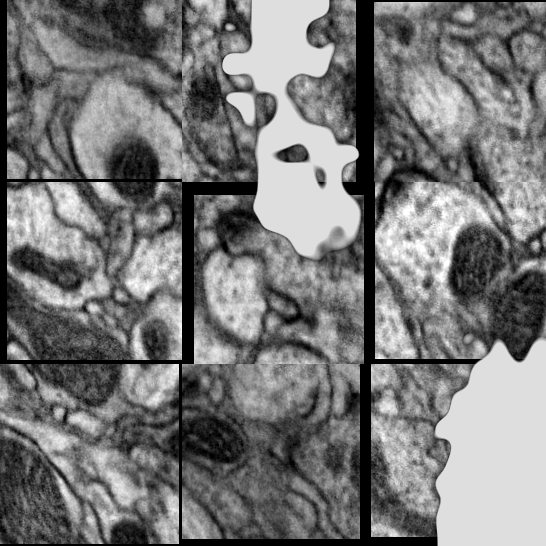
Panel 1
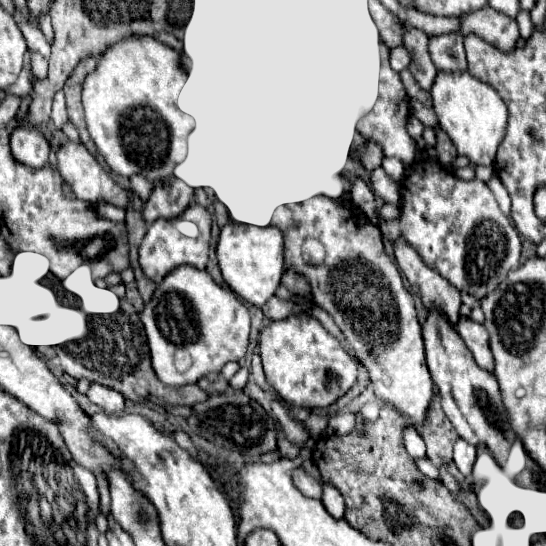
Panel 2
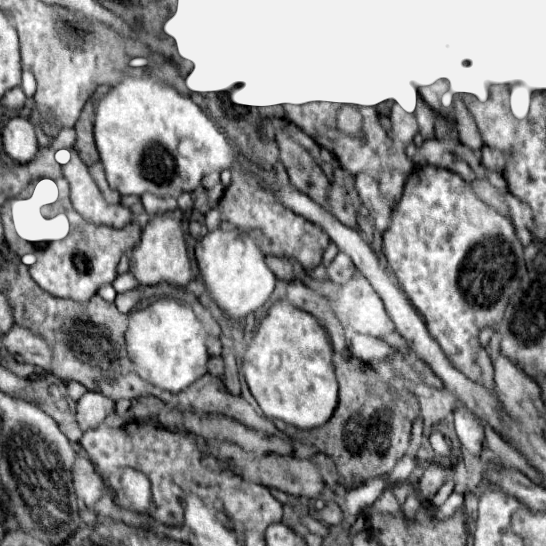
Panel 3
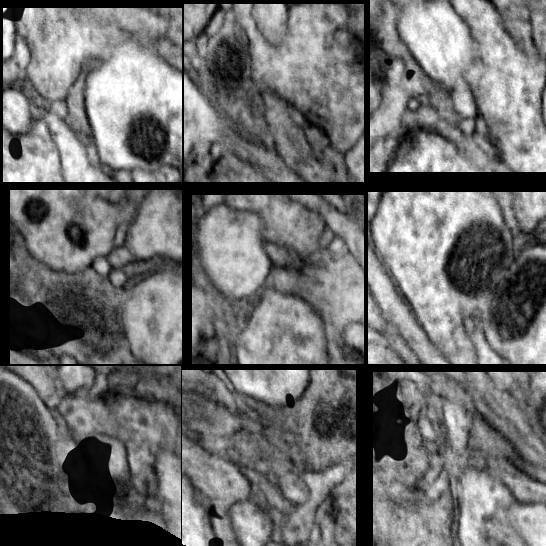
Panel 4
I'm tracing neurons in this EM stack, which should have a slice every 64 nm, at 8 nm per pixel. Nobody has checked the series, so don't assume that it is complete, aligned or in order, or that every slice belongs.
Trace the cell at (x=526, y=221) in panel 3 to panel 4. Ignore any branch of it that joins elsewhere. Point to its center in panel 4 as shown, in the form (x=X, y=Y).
(x=503, y=197)

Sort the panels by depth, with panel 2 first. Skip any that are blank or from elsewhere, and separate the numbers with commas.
2, 1, 4, 3

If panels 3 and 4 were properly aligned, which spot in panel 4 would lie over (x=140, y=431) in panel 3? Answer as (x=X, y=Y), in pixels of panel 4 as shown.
(x=118, y=399)

